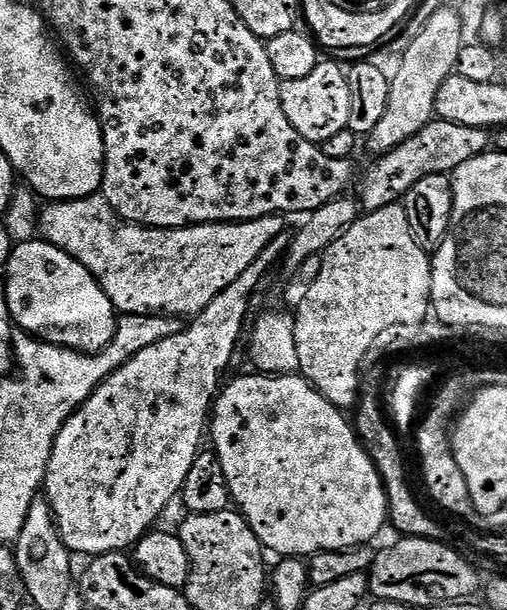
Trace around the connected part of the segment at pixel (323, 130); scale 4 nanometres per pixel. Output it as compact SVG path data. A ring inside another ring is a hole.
M320 60L317 67L309 75L301 79L282 82L279 86L281 107L285 111L285 119L293 123L293 127L305 139L322 146L338 132L348 129L349 123L349 83L344 66L335 61Z

